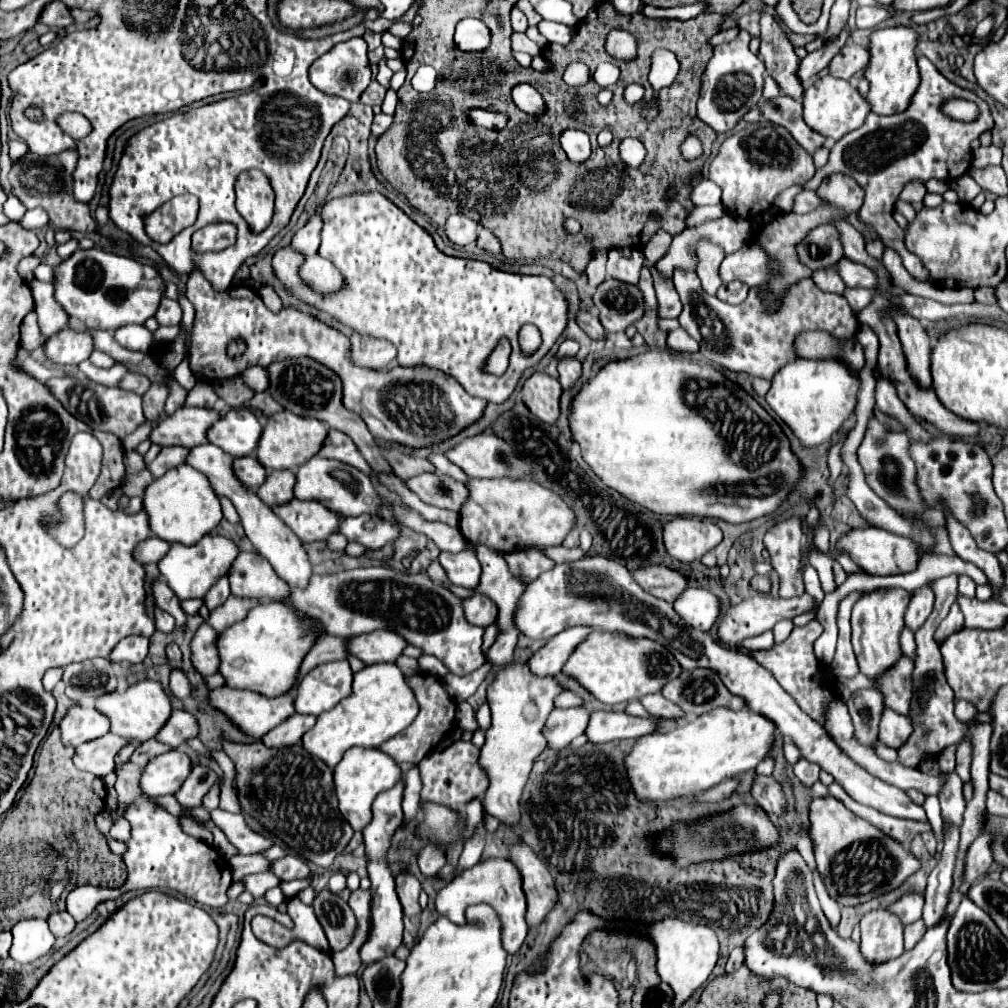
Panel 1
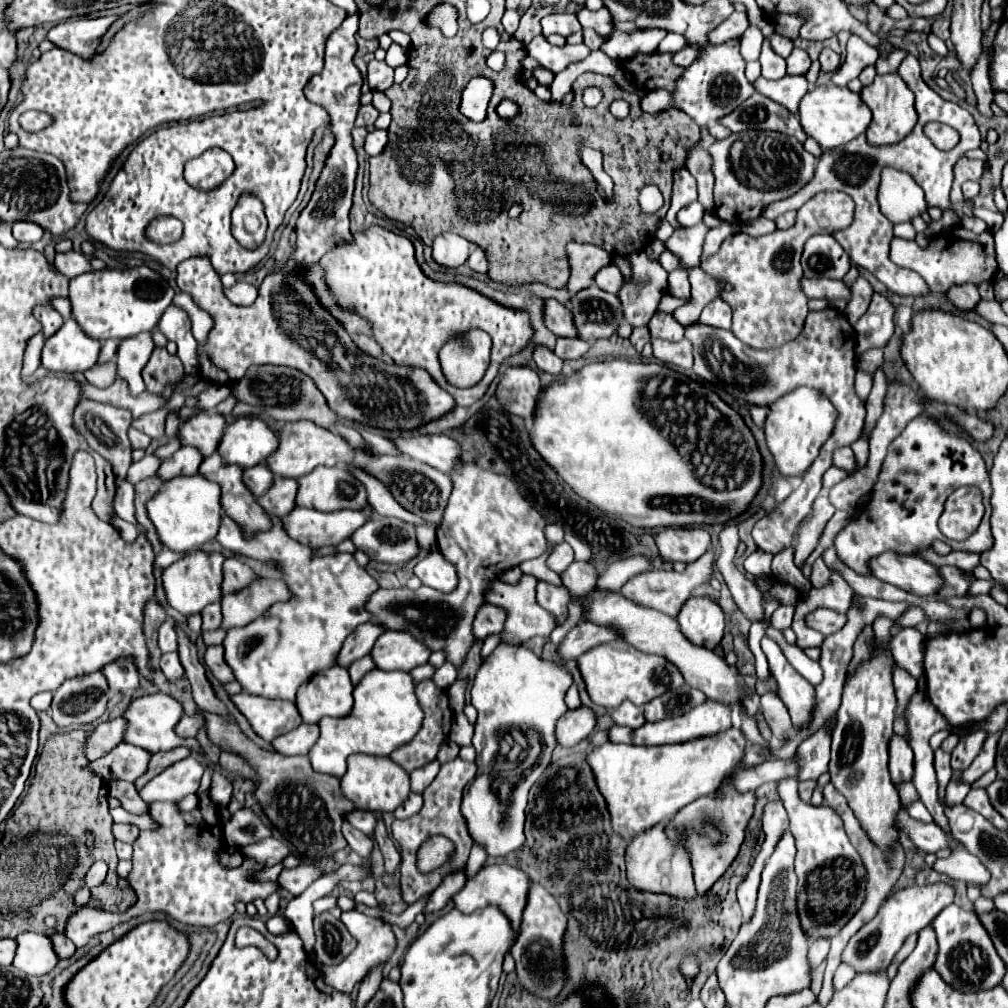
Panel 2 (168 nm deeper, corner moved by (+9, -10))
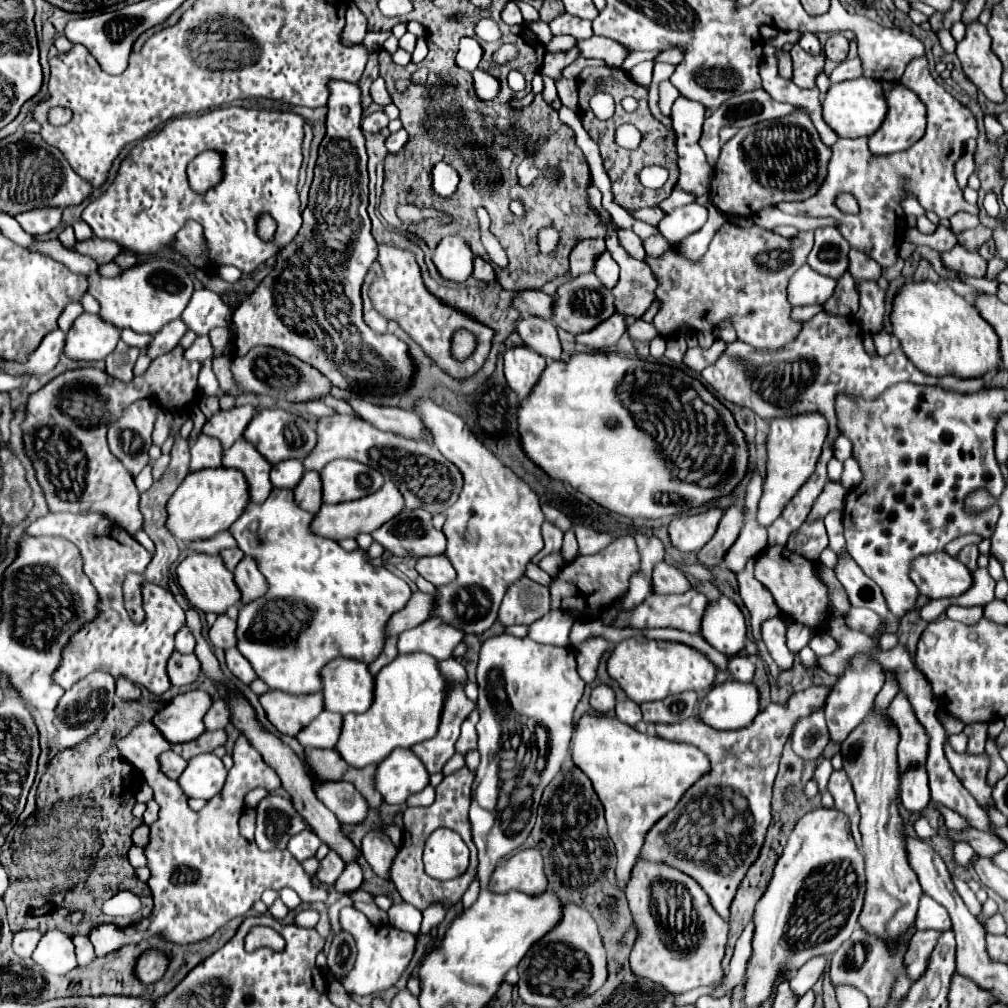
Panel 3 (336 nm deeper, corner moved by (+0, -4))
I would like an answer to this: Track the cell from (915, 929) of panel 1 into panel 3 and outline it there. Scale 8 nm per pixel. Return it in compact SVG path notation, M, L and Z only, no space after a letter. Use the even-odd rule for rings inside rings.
M918 930L914 932L910 944L908 944L908 952L904 956L904 966L906 966L906 974L910 974L910 980L916 982L924 972L926 972L926 964L928 958L934 950L934 946L938 944L942 932L934 932L934 930Z

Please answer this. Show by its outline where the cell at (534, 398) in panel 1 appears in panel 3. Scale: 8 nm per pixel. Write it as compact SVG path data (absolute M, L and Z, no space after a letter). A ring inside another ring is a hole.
M528 346L508 348L504 352L504 376L518 398L526 398L526 394L530 394L544 368L546 360L540 354L534 354Z

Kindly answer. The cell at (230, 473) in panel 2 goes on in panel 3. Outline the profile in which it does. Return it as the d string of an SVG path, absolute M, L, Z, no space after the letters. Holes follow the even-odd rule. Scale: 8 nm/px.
M240 438L232 448L224 452L222 464L228 468L238 468L246 474L246 480L250 482L252 502L264 502L268 498L272 490L272 482L270 482L272 464L264 460L264 456L254 448L252 442Z

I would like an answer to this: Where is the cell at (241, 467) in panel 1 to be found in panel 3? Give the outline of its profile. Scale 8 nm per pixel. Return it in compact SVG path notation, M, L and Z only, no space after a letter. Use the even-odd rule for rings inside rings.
M290 460L290 462L280 462L278 466L272 468L270 480L274 488L294 488L304 474L304 464L302 460Z

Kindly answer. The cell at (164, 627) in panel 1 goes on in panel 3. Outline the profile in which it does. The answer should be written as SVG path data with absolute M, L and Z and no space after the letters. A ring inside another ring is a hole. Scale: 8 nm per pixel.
M184 626L184 628L176 634L176 650L178 650L180 654L192 654L192 652L194 652L194 646L196 646L196 640L194 640L190 628Z

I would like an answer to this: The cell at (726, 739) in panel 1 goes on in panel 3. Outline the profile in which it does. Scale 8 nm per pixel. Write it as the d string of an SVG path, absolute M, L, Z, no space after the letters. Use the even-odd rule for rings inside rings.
M584 714L576 726L570 742L570 756L592 782L608 822L610 840L616 846L616 882L618 888L626 888L632 868L642 848L642 836L646 830L662 818L670 808L678 804L678 798L710 770L706 754L696 746L668 742L658 736L648 736L632 726L626 726L618 718Z

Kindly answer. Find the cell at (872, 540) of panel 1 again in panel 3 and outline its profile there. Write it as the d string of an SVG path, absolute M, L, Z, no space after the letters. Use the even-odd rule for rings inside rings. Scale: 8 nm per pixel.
M946 552L918 558L910 576L914 578L920 594L932 600L956 598L974 584L972 572Z

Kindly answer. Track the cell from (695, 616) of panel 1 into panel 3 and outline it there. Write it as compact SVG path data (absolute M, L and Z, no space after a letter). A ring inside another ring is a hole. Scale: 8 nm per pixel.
M722 596L718 602L710 604L710 610L706 610L700 634L724 656L736 656L746 646L746 632L746 620L740 608Z

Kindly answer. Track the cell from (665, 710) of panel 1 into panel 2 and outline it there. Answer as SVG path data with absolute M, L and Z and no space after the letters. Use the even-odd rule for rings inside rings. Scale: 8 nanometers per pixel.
M623 702L619 708L611 710L611 718L615 724L619 726L629 726L629 728L639 728L641 724L645 724L645 714L643 708L631 704L631 702Z

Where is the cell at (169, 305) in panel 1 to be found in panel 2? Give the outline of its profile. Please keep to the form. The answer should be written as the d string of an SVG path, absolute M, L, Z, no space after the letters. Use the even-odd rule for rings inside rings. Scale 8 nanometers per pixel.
M169 306L159 320L159 330L167 336L167 340L173 340L177 344L177 348L179 348L177 356L183 362L185 372L191 376L199 376L197 358L195 358L197 342L191 334L191 322L189 322L187 314L177 306Z

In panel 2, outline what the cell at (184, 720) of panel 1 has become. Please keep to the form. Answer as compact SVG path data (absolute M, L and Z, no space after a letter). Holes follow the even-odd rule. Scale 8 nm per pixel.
M195 714L195 716L183 716L179 720L179 724L175 726L175 732L181 738L191 738L197 734L199 728L203 728L203 718L199 714Z

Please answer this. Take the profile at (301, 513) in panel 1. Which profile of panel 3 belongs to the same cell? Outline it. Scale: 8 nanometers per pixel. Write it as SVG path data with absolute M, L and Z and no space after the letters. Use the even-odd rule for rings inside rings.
M386 482L378 492L368 494L364 498L358 498L354 502L340 502L340 504L324 504L322 510L314 516L312 530L324 538L330 540L344 540L344 538L356 538L362 532L374 532L388 520L396 518L404 510L404 498L400 490L394 486L394 482Z

